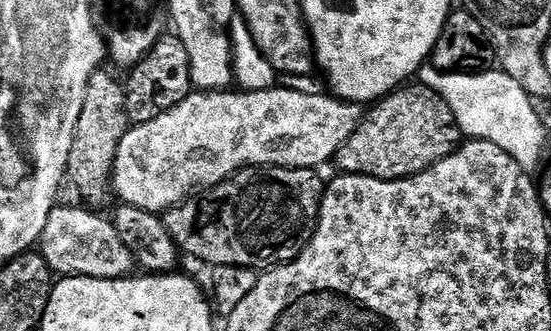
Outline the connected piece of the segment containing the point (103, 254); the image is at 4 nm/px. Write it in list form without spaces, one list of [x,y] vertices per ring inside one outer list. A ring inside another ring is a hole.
[[[56,205],[47,217],[41,252],[50,263],[52,271],[63,276],[84,274],[94,278],[121,278],[130,275],[135,258],[114,221],[102,213],[88,210],[86,205],[71,205],[75,206]]]

